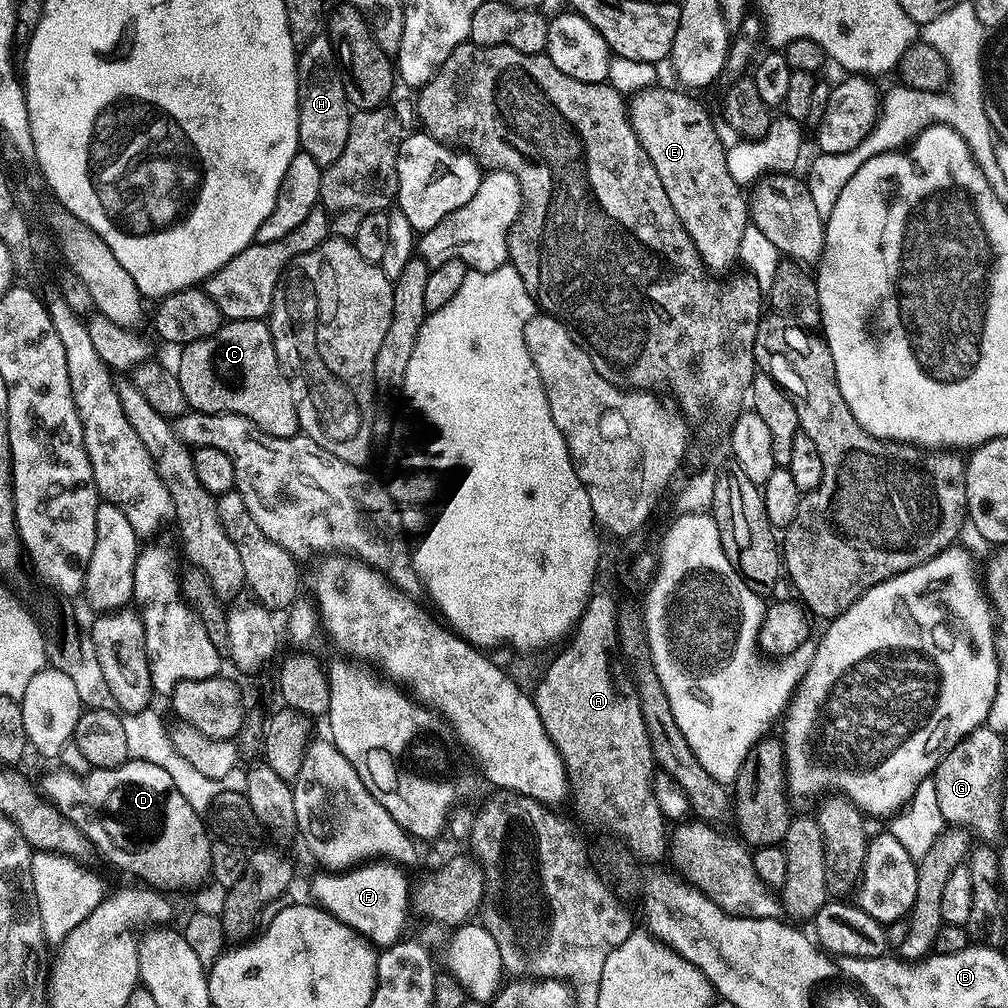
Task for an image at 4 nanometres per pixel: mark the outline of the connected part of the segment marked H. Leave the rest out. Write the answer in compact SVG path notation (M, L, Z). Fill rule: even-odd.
M327 35L316 36L299 49L296 61L298 82L298 138L300 151L310 154L321 169L328 168L342 150L346 150L346 138L350 134L353 113L346 98L342 72L336 63L336 52Z

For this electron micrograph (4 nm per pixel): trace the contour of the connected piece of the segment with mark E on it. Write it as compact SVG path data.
M655 84L631 95L627 107L631 128L647 157L653 163L654 170L657 171L658 178L665 187L666 196L674 207L675 213L678 214L682 226L686 226L692 241L700 251L700 260L713 274L727 273L729 271L727 268L740 259L742 234L750 226L749 199L743 187L733 178L733 169L728 162L724 144L705 106L690 97L693 95L681 89L678 91L660 87L661 85Z

